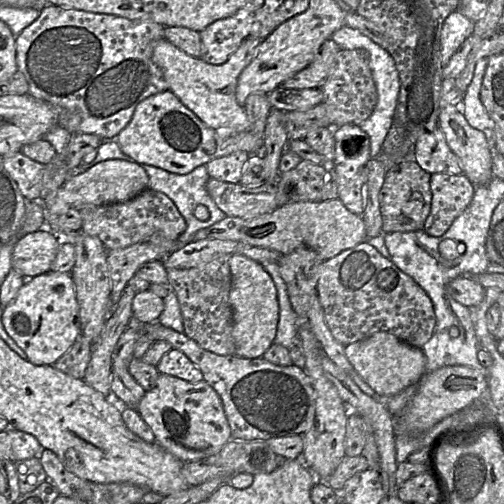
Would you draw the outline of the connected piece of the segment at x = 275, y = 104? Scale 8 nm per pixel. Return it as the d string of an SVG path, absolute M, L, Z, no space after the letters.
M282 86L275 88L267 97L273 108L284 112L307 110L324 99L321 88L287 89Z

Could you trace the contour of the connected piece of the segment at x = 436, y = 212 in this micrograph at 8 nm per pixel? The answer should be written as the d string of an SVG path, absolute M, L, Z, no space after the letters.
M464 173L431 175L431 211L423 231L433 237L446 233L455 219L462 214L473 200L475 185Z

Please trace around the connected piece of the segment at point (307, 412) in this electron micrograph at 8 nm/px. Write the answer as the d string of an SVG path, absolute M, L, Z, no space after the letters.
M159 321L153 323L145 323L144 324L144 331L145 335L150 336L154 342L158 340L166 341L170 343L173 348L178 349L179 351L183 352L203 373L203 380L207 382L220 396L225 415L227 417L230 429L231 429L231 440L233 441L251 441L251 440L268 440L270 438L276 437L286 437L286 436L293 436L298 434L305 434L309 428L311 427L314 417L315 417L315 410L316 410L316 403L317 403L317 394L316 389L314 387L314 380L305 372L304 368L299 368L297 366L290 365L290 366L280 366L273 364L263 357L259 358L241 358L236 355L233 356L226 356L226 355L219 355L208 350L202 348L197 342L190 339L187 335L183 332L177 332L171 328L163 326Z

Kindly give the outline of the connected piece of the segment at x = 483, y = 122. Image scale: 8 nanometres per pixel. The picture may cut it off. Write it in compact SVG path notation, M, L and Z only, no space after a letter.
M481 58L477 62L473 79L465 92L460 109L467 122L485 134L490 148L496 148L495 124L481 100L481 88L488 62L488 58Z

